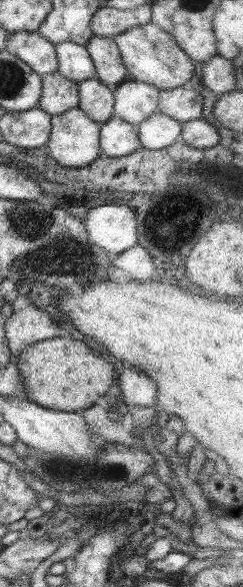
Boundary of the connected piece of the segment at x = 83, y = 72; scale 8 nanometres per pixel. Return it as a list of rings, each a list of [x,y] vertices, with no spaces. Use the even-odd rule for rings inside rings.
[[[61,42],[54,45],[58,73],[65,79],[74,82],[85,81],[96,77],[96,71],[83,46],[71,42]]]

